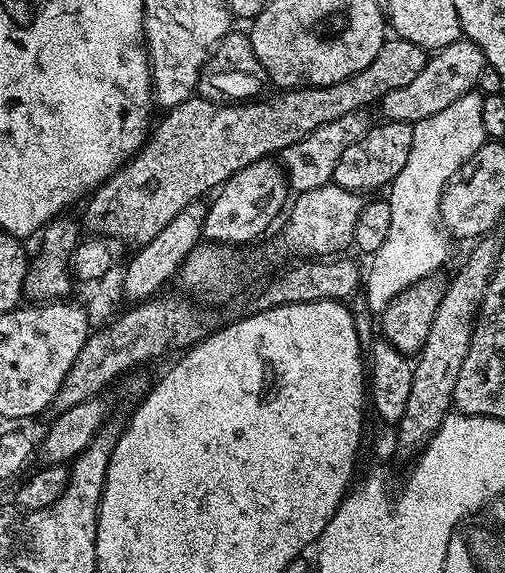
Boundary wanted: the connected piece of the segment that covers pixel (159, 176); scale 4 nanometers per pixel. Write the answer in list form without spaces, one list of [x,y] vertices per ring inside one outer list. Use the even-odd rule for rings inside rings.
[[[389,37],[379,49],[375,61],[367,65],[367,69],[345,79],[342,83],[332,83],[330,87],[306,85],[300,89],[285,89],[277,93],[281,95],[273,95],[270,99],[258,98],[256,101],[245,101],[240,105],[229,105],[233,107],[220,107],[219,104],[208,103],[205,99],[197,100],[197,97],[186,99],[177,107],[164,112],[165,120],[158,127],[156,124],[152,128],[141,150],[120,170],[110,175],[104,186],[92,196],[93,227],[97,230],[94,232],[105,237],[114,235],[117,239],[126,239],[127,242],[133,243],[132,245],[149,243],[155,237],[159,237],[163,229],[167,229],[167,221],[171,221],[175,213],[183,210],[188,203],[200,200],[201,194],[220,188],[235,172],[241,171],[256,159],[272,156],[272,151],[284,152],[286,147],[304,139],[315,129],[331,121],[339,121],[339,117],[347,117],[347,113],[352,111],[368,108],[368,103],[376,104],[388,91],[394,91],[410,83],[425,67],[426,58],[426,52],[411,41]]]

